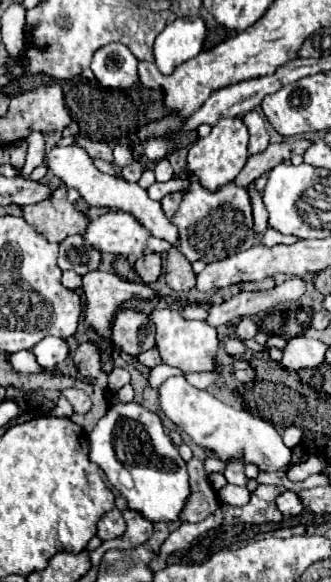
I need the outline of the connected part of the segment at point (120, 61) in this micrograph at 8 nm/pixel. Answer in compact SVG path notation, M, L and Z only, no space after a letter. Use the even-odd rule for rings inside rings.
M121 42L99 48L91 60L91 70L101 86L115 90L137 90L139 72L137 58Z

